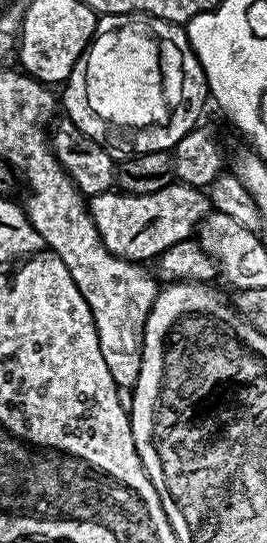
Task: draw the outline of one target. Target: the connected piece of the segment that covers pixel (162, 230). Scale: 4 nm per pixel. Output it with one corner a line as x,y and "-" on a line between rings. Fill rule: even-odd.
180,181
155,189
155,193
126,195
120,189
104,191
92,196
87,206
103,245
130,261
153,261
168,253
171,245
190,238
211,211
208,194
202,188

